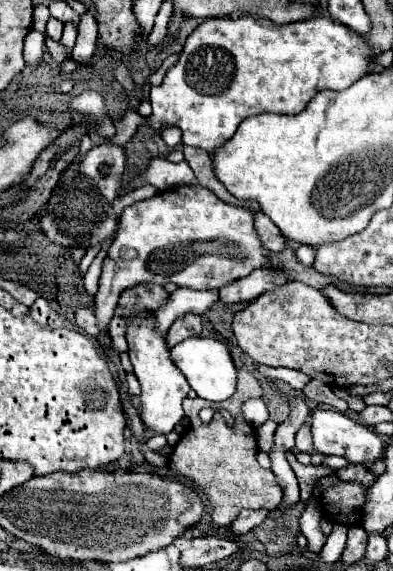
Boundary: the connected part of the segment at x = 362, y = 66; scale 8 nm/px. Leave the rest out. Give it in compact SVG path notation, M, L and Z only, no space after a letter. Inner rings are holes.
M241 16L237 20L211 18L197 26L187 38L179 62L167 72L161 86L153 86L149 100L153 116L147 122L159 130L163 124L177 126L183 132L185 146L197 146L215 152L237 130L239 122L261 112L299 114L319 90L343 90L357 78L371 72L371 50L365 40L351 28L333 18L313 16L309 20L277 26L261 16Z

